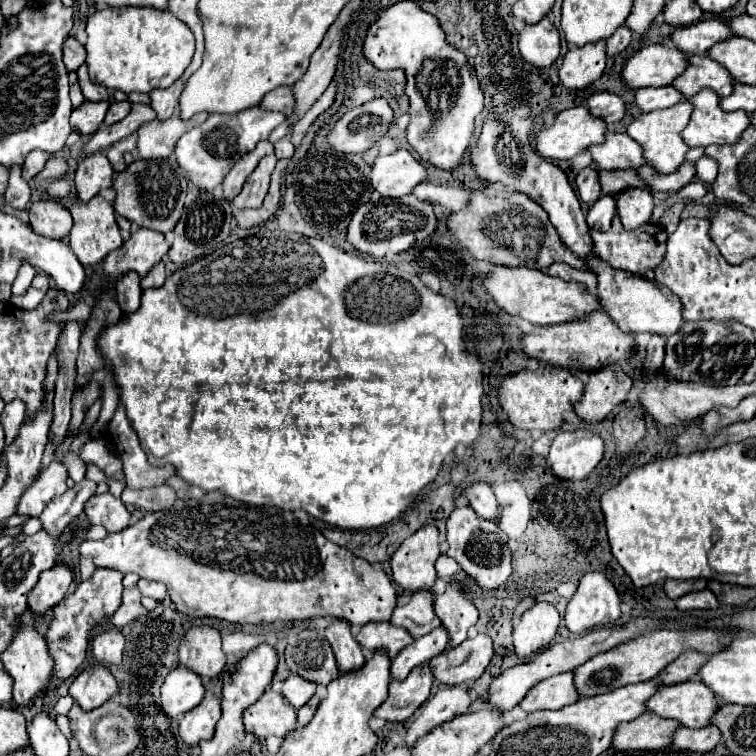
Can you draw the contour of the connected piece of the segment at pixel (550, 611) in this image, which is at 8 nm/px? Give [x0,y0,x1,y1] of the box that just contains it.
[513,602,559,658]

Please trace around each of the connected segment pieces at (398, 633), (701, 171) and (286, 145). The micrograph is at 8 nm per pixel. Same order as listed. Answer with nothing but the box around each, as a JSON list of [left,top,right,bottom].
[[357,622,413,658],[695,156,718,184],[275,134,293,158]]

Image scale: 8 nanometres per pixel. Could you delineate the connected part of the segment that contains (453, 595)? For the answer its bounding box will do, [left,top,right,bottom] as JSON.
[435,584,477,646]

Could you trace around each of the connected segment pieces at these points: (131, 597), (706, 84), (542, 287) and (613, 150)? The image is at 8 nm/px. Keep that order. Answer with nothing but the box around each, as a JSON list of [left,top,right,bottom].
[[109,588,149,628],[673,56,733,98],[485,266,601,326],[589,132,647,170]]

